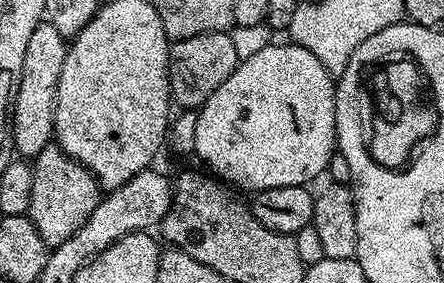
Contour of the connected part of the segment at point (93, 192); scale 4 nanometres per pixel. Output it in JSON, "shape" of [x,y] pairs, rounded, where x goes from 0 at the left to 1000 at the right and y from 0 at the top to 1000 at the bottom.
{"shape":[[[126,505],[97,519],[97,534],[88,534],[88,548],[72,558],[70,580],[74,629],[70,633],[70,710],[61,756],[65,781],[79,802],[79,816],[88,816],[101,866],[117,873],[133,859],[151,859],[151,845],[160,845],[160,830],[169,830],[169,816],[178,816],[178,802],[196,788],[205,746],[214,746],[214,731],[227,714],[232,671],[212,633],[207,604],[187,590],[187,576],[160,562],[160,548],[151,548]]]}

